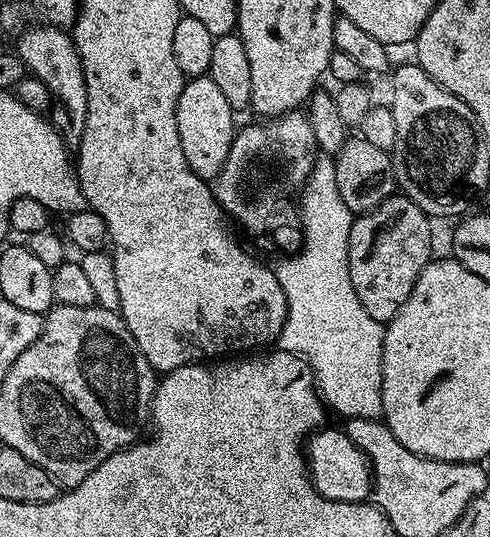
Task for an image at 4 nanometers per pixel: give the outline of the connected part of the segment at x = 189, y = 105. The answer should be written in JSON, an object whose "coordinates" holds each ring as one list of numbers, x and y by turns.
{"coordinates":[[206,74,193,76,185,83,182,94,178,98,176,117,178,118,178,138,182,142,182,154,198,174,198,178,212,182,215,181,227,155,230,154,232,140,238,131,238,123,234,117,234,109,225,96,214,86,214,82]]}

